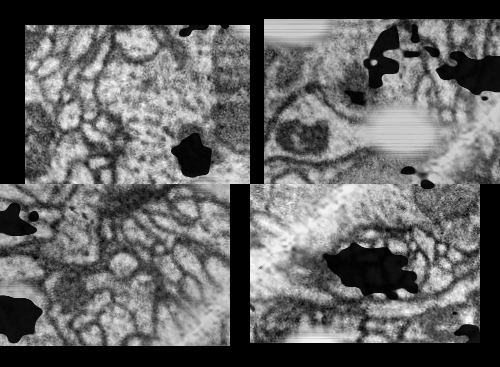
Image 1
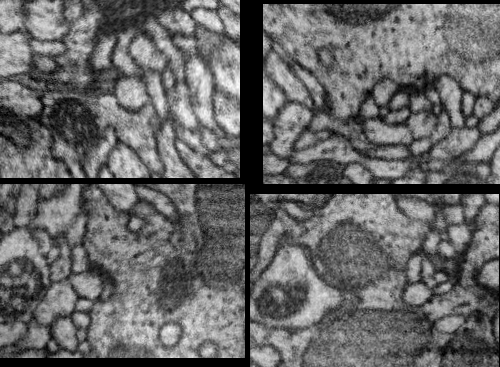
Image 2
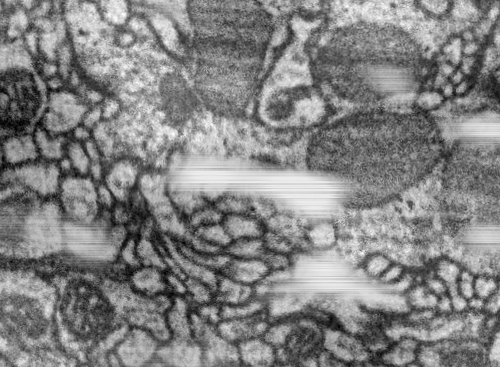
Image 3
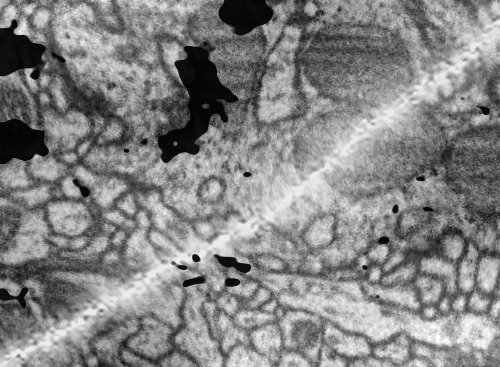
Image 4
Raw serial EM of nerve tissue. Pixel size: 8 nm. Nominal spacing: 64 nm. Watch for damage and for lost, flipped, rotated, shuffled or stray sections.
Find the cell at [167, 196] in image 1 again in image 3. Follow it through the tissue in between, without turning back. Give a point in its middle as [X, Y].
[209, 217]

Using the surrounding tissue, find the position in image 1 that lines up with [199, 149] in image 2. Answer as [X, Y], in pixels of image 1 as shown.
[191, 303]

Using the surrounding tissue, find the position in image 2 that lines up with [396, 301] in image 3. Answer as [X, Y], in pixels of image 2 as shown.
[403, 128]

